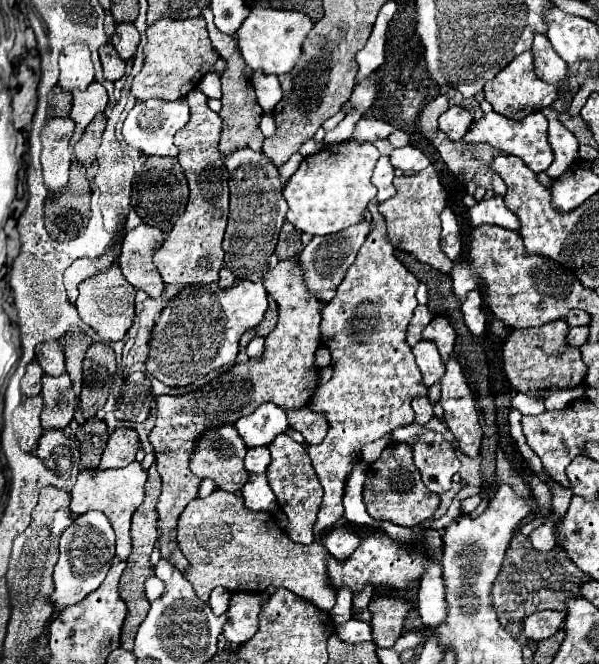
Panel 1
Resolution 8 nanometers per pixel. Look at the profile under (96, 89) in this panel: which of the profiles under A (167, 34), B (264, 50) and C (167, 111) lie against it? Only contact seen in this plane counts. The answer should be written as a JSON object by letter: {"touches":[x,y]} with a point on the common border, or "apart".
{"A":"apart","B":"apart","C":"apart"}

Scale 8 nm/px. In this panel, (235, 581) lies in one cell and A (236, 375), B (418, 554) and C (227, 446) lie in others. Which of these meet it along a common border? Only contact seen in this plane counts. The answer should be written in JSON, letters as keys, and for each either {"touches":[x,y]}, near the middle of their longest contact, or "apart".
{"A":{"touches":[182,553]},"B":{"touches":[327,574]},"C":{"touches":[228,491]}}

